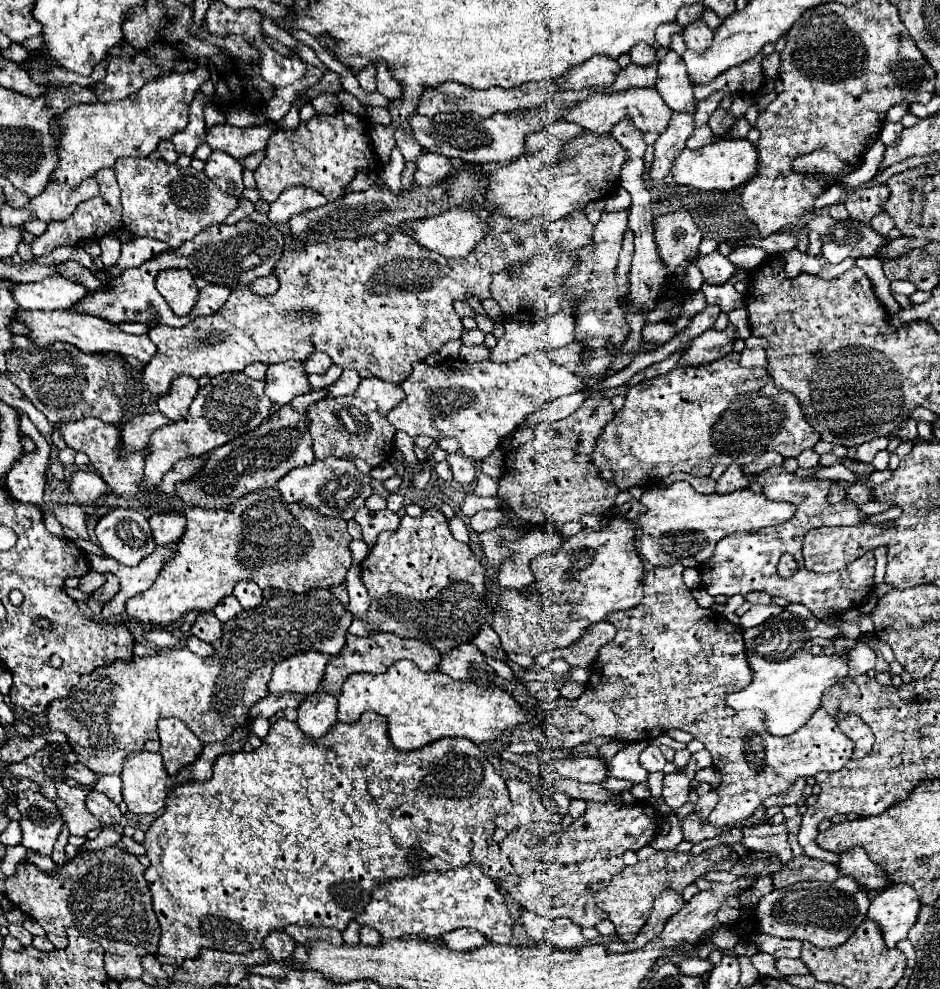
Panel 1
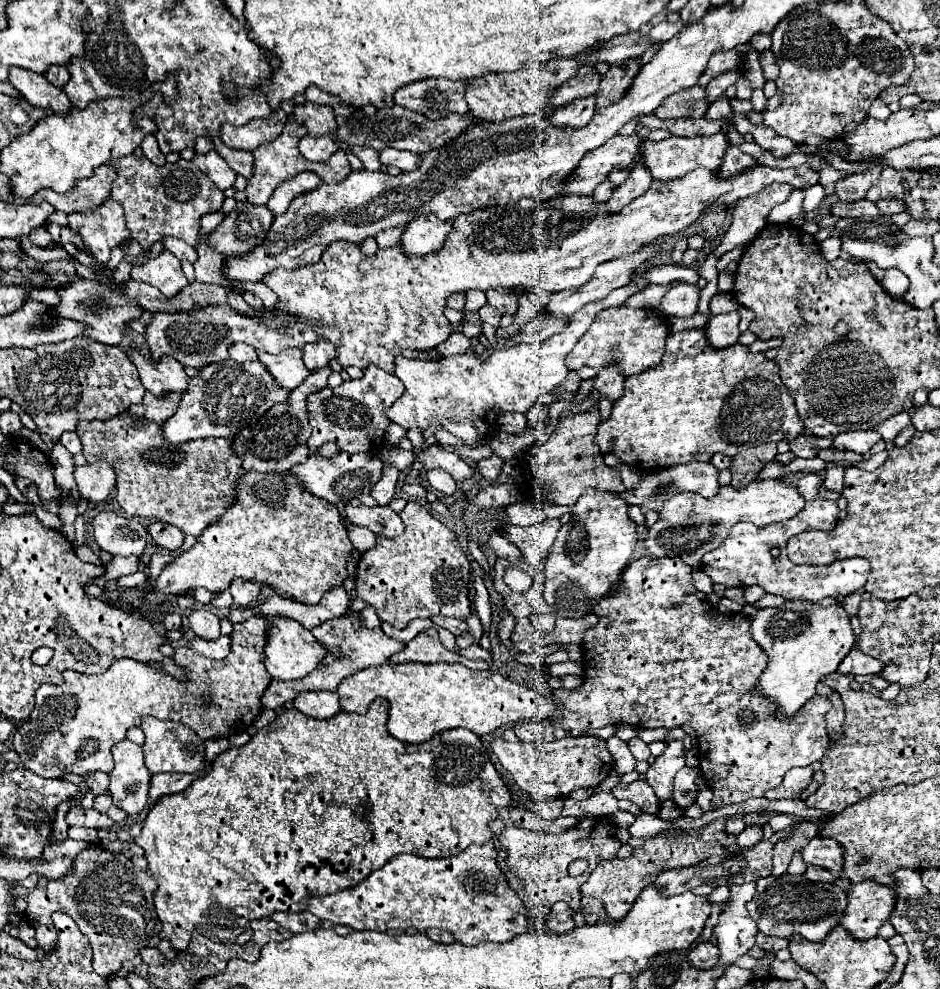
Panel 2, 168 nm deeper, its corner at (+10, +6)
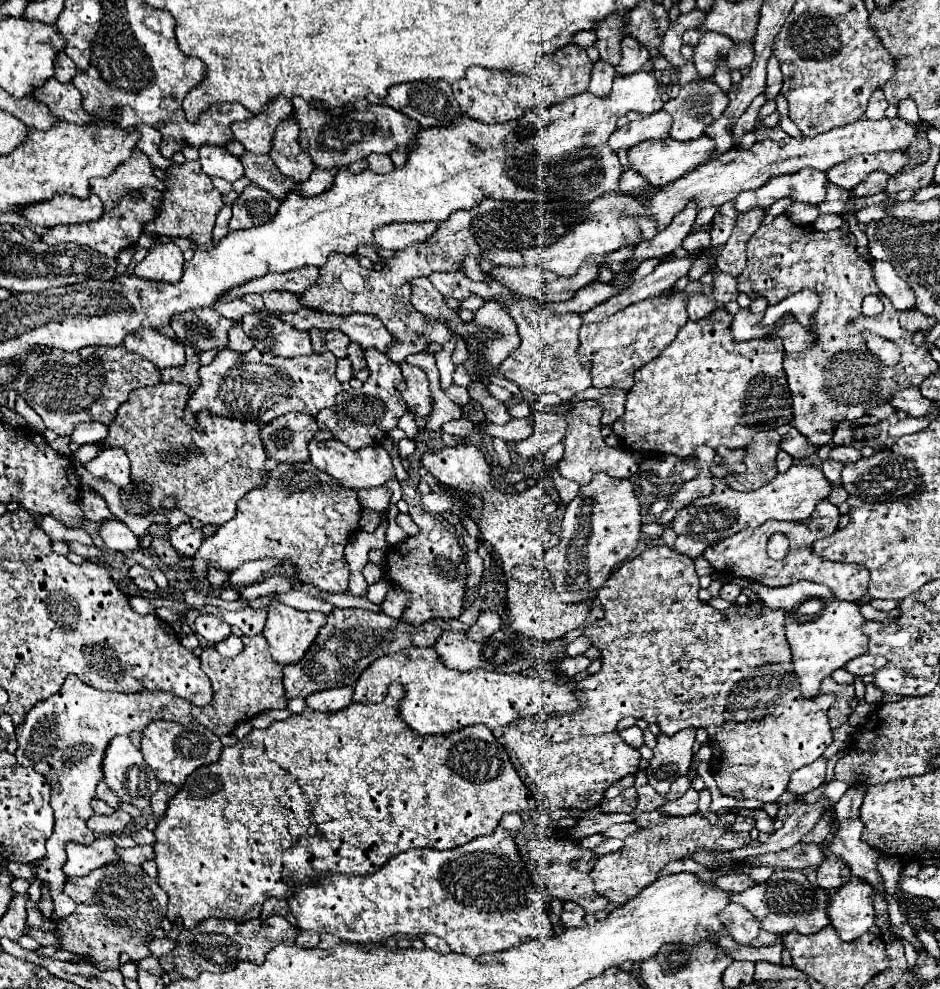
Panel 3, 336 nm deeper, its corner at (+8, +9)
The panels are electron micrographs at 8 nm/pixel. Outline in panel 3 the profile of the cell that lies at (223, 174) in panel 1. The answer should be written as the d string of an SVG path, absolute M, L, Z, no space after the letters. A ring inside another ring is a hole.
M202 145L200 147L200 163L202 171L208 177L220 177L230 183L244 175L244 167L238 157L234 157L226 147L218 145Z

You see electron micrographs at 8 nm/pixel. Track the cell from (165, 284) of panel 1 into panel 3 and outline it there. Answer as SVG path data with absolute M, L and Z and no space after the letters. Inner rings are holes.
M162 243L150 247L148 255L134 267L134 275L150 281L176 283L182 277L184 257L182 251L172 243Z

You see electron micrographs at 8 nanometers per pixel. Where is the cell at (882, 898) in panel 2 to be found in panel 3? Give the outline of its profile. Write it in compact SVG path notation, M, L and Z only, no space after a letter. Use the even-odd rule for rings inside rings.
M850 877L848 885L830 897L828 917L842 941L854 941L874 925L872 897L872 885L858 877Z

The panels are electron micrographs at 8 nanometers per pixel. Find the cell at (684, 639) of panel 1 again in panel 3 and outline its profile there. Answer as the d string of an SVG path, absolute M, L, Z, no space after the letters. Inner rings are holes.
M666 545L650 547L644 553L640 553L638 557L634 557L632 561L626 561L620 569L616 569L612 573L612 577L598 589L598 599L602 601L604 619L586 627L586 631L584 631L584 635L592 641L592 645L602 651L602 669L578 683L578 691L582 693L582 699L584 699L582 705L578 707L578 711L570 713L570 715L556 715L556 717L548 719L546 737L550 741L564 741L564 739L572 739L574 735L610 733L610 731L616 731L620 719L626 717L626 715L632 715L636 719L646 719L648 723L658 723L660 731L668 733L668 735L674 735L676 731L680 731L688 725L702 727L702 729L708 731L708 737L710 737L710 747L712 747L710 773L712 773L720 793L734 797L734 799L758 799L762 803L772 803L786 791L786 785L790 781L790 773L804 767L804 765L814 763L818 757L822 757L826 747L832 743L832 729L828 725L826 711L834 703L834 695L812 697L812 699L802 697L800 685L796 685L796 673L792 673L792 667L790 667L792 649L790 649L786 633L784 633L784 609L770 609L762 601L750 601L746 605L732 603L726 611L716 611L708 603L698 599L698 589L700 589L700 585L698 585L698 575L694 571L694 561L688 555L678 553L678 551L674 551ZM760 711L776 711L776 713L762 715ZM746 717L764 717L764 719L746 721Z

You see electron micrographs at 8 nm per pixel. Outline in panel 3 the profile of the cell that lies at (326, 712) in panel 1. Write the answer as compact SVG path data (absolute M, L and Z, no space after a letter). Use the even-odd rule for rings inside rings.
M352 687L326 689L306 697L306 705L314 711L340 711L350 703L352 703Z

